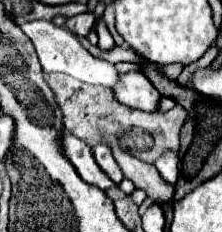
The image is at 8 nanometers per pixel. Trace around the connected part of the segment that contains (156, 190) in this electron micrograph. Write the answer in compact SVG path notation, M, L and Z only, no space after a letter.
M112 147L112 151L114 151L114 159L118 161L124 177L130 179L136 185L136 189L146 191L146 195L154 203L170 205L174 201L174 185L166 183L162 179L162 175L158 175L158 169L154 165L148 165L140 159L128 155L120 147Z

